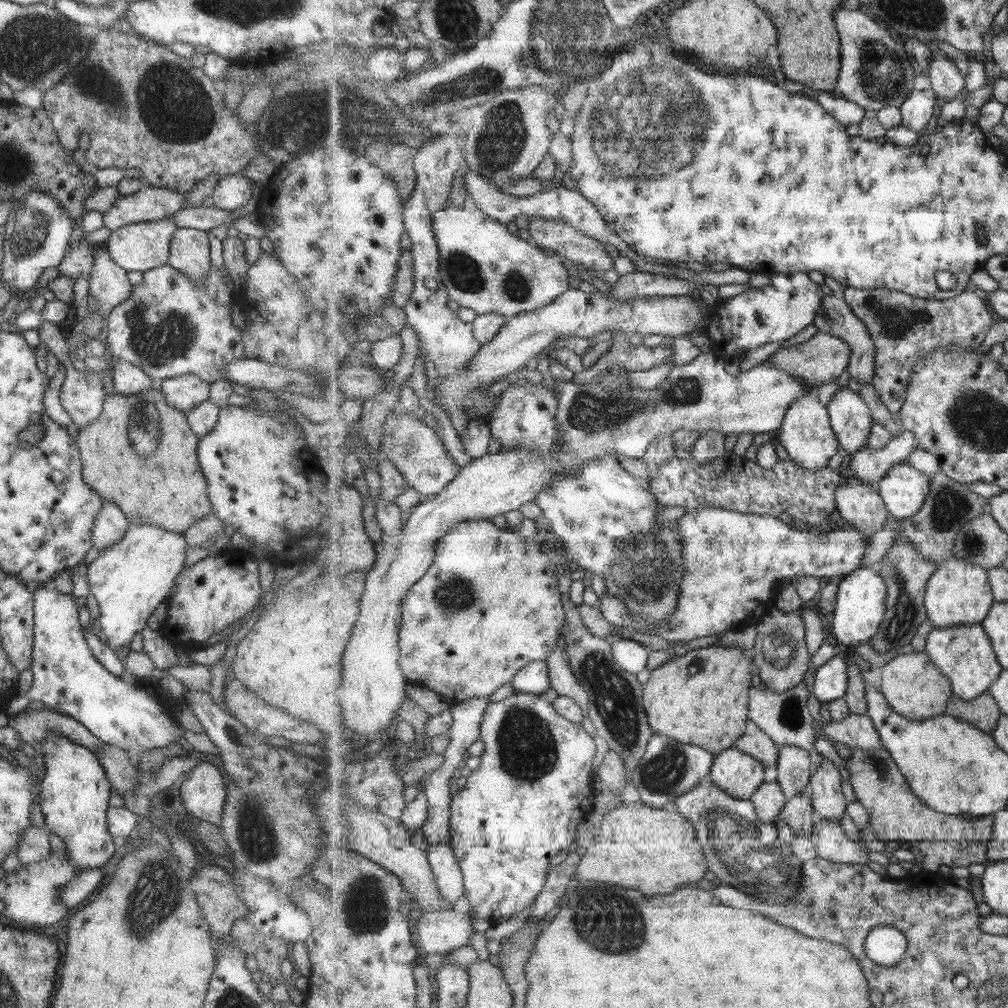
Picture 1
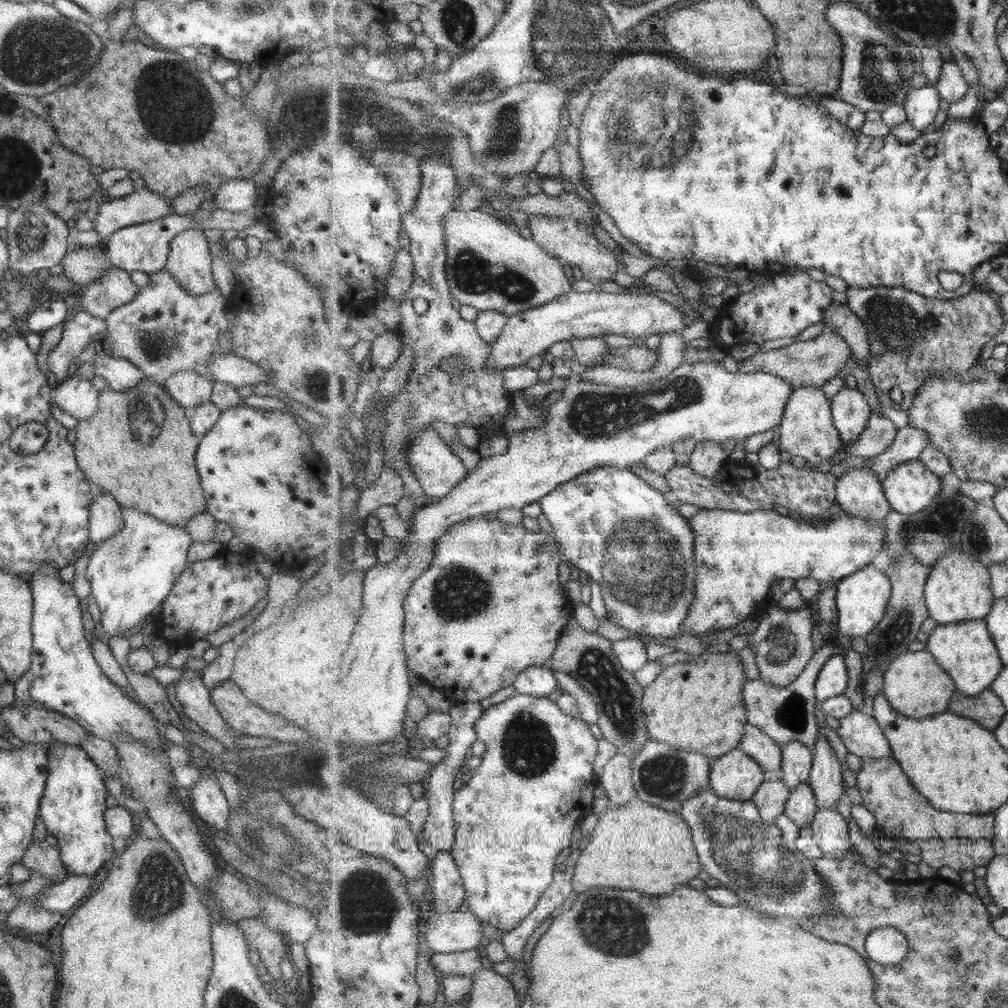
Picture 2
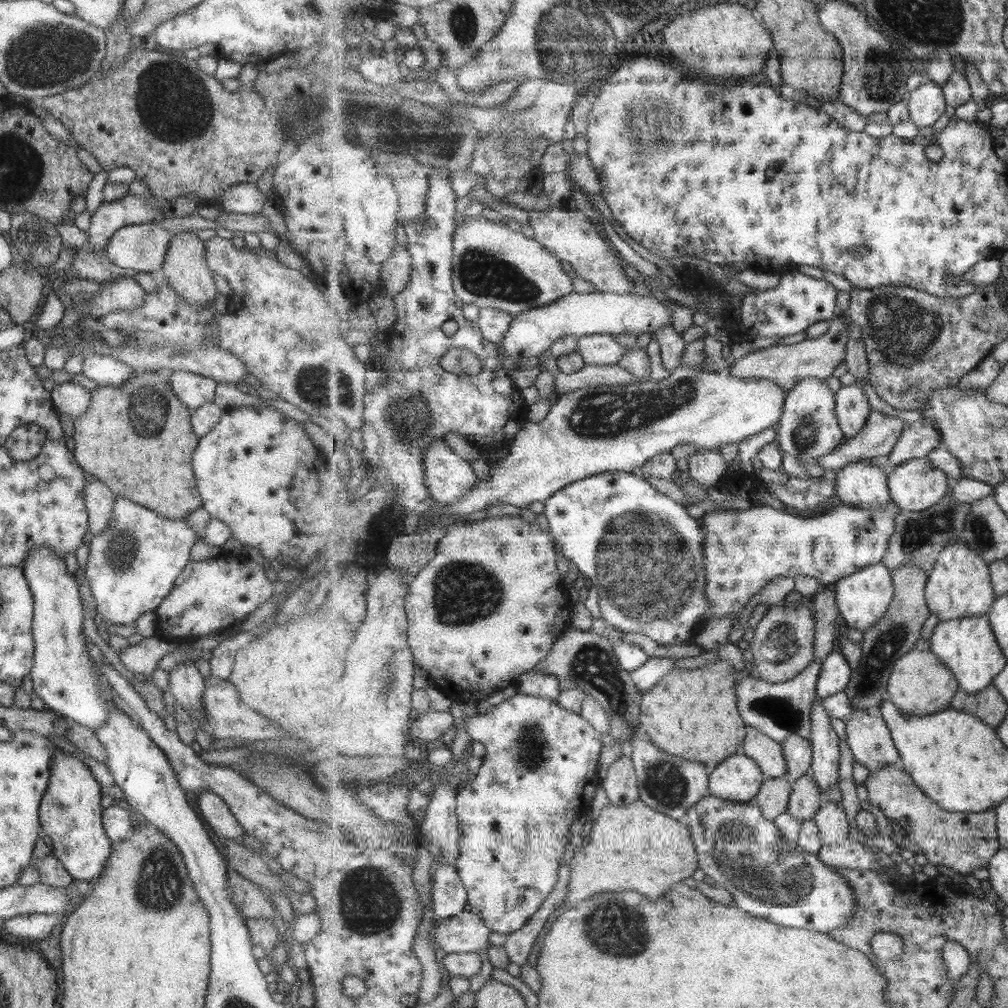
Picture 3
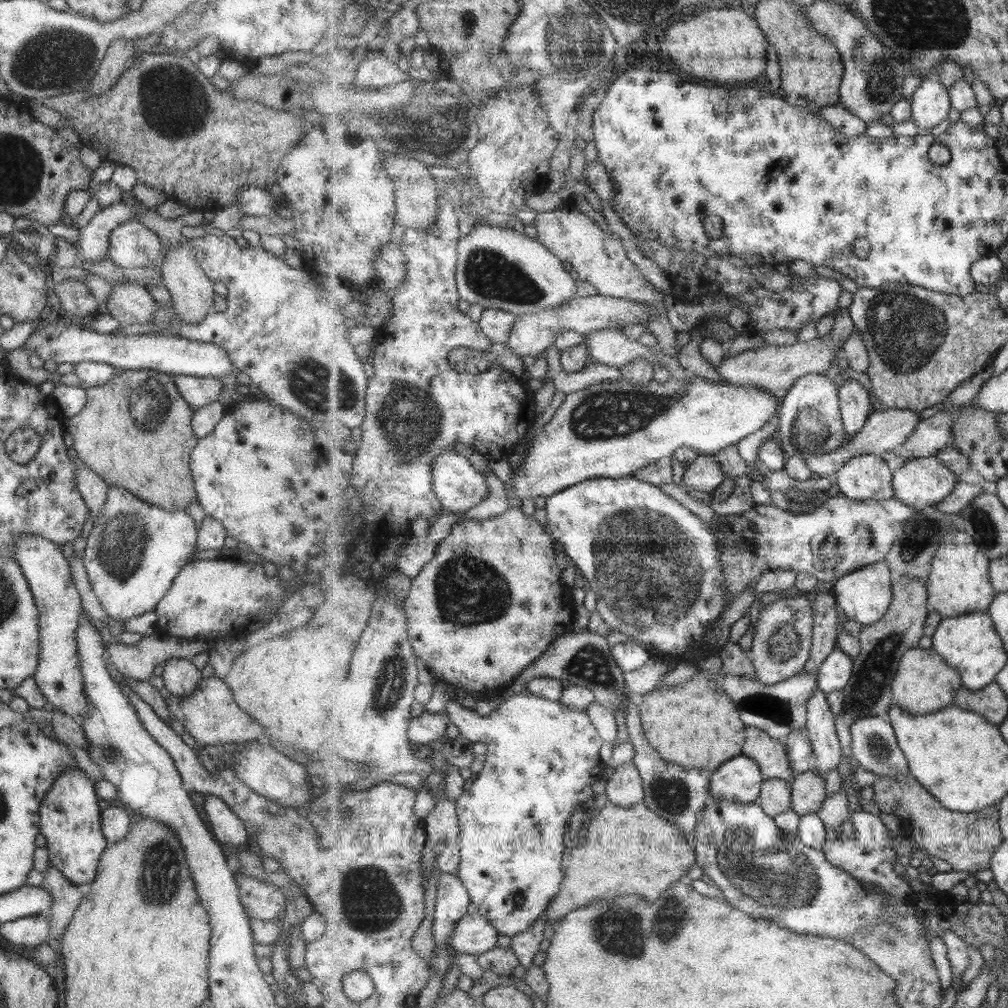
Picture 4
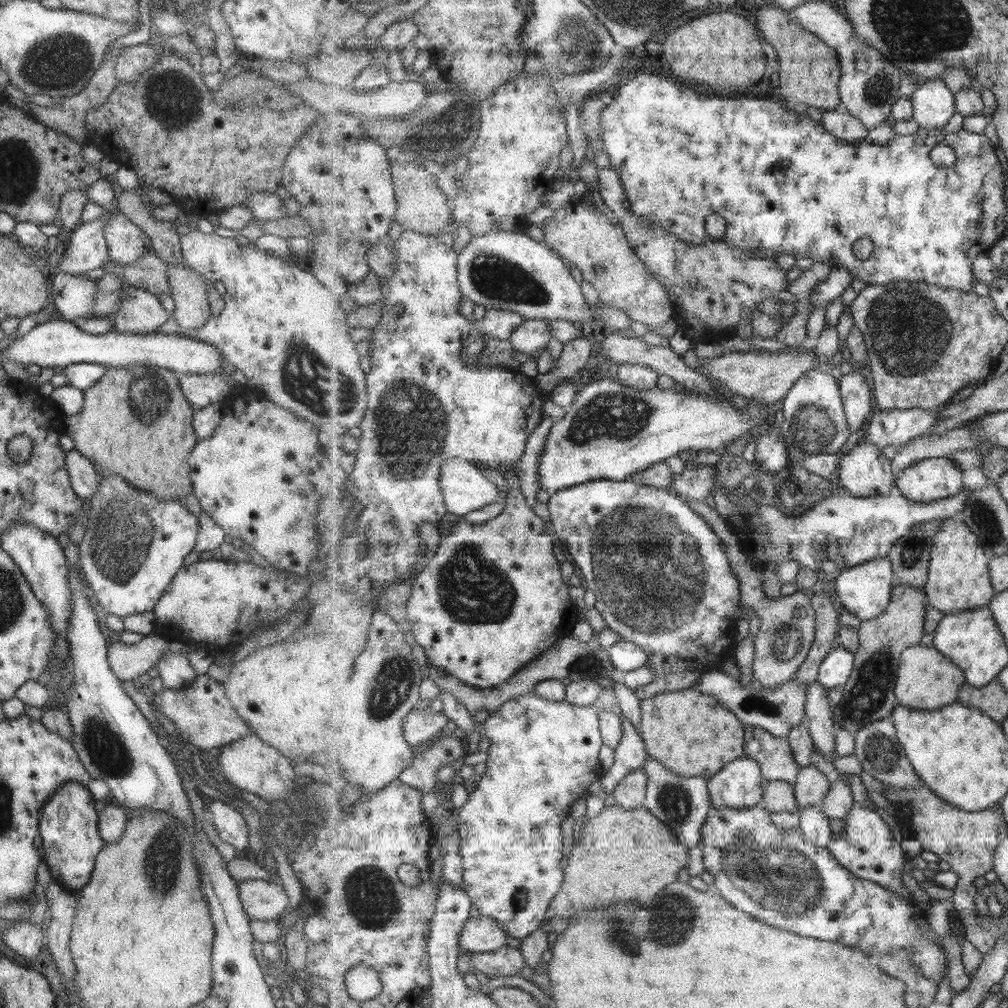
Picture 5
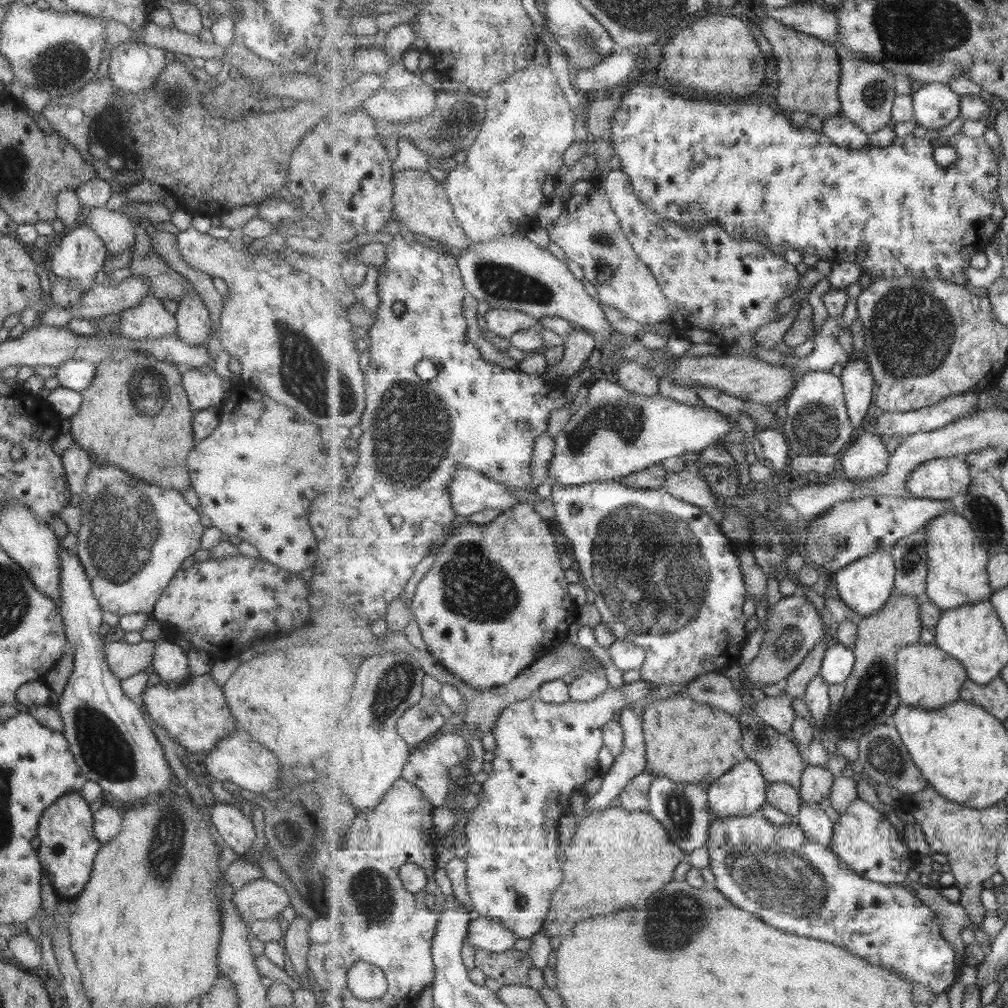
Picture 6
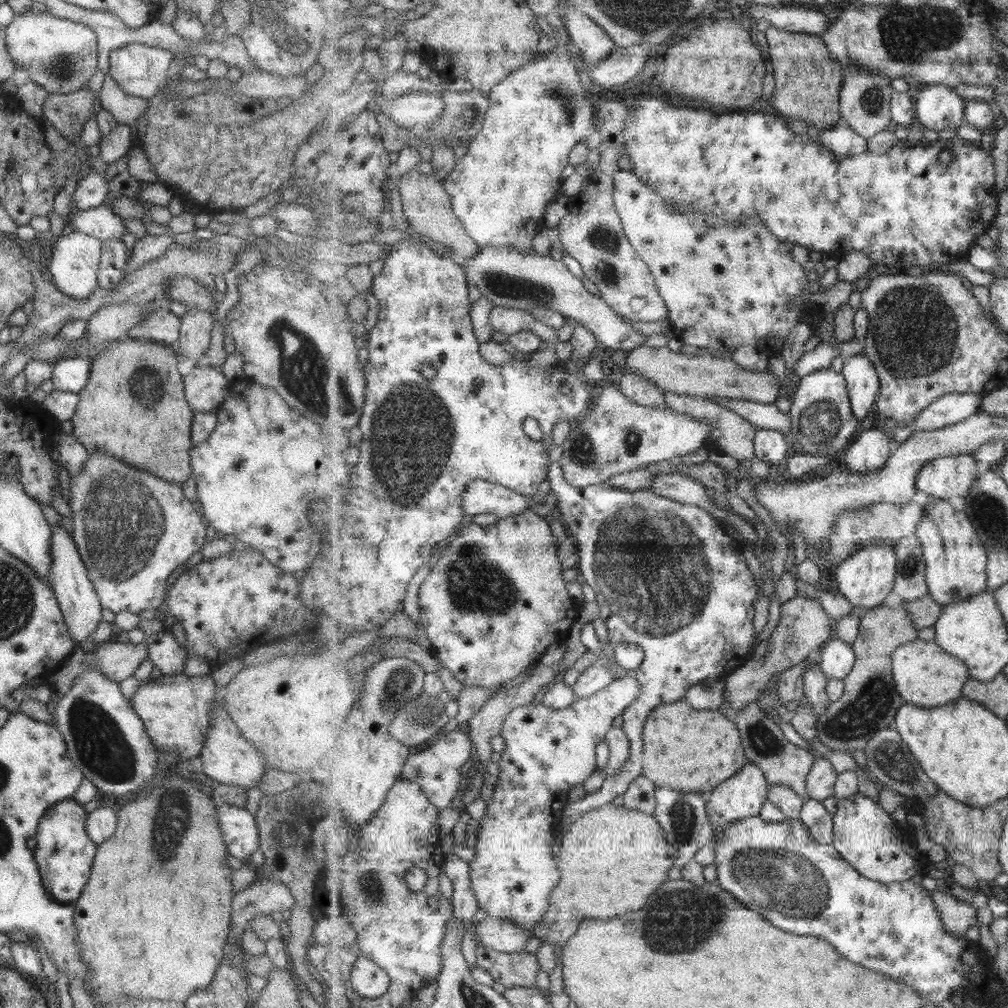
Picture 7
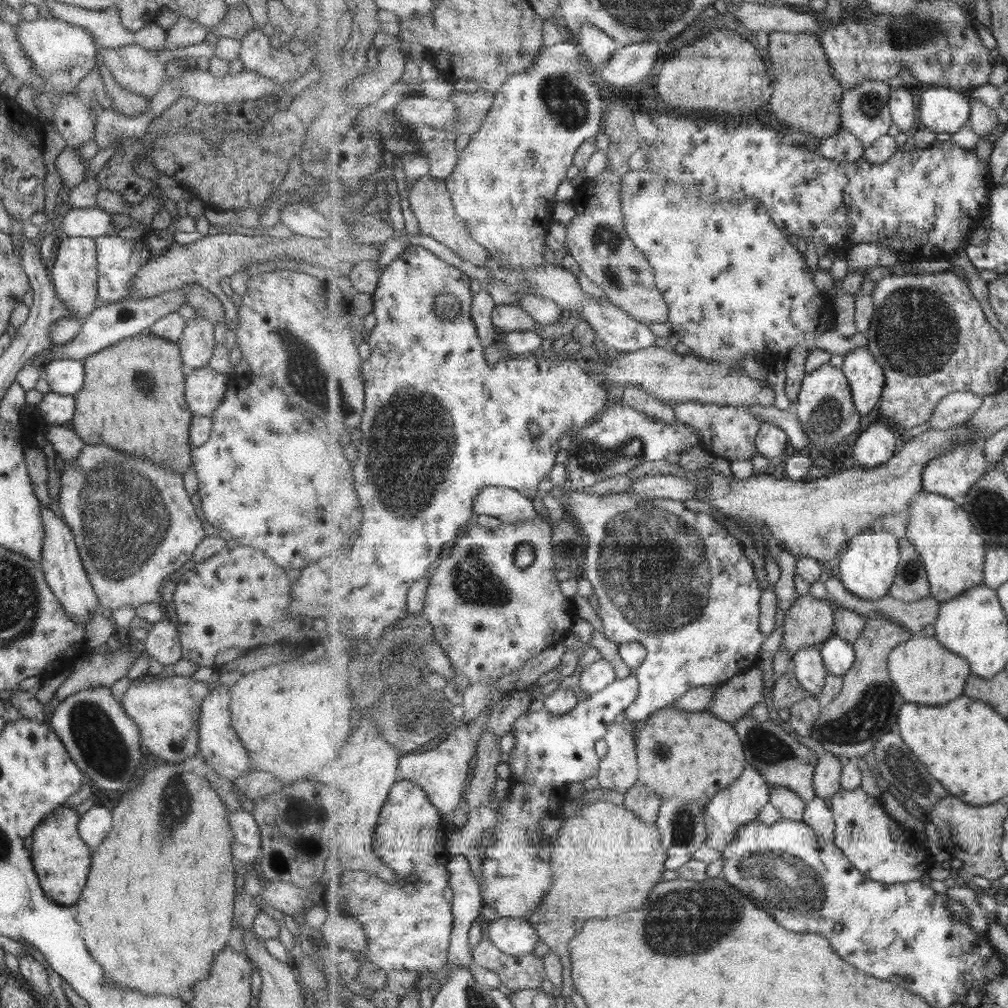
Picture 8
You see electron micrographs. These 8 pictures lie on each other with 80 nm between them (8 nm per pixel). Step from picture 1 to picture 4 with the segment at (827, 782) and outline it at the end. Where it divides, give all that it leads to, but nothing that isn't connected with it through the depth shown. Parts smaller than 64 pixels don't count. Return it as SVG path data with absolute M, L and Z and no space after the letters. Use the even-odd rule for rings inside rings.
M816 688L808 705L808 731L816 754L816 771L823 777L839 766L846 753L842 748L838 730L835 730L835 714L828 703L828 694Z

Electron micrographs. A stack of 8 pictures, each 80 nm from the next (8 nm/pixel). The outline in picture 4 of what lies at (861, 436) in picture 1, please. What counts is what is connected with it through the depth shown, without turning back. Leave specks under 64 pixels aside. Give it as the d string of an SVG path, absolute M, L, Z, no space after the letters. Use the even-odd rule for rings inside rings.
M847 379L839 387L842 402L842 419L848 435L856 435L865 425L870 414L875 410L871 395L865 386L854 379Z

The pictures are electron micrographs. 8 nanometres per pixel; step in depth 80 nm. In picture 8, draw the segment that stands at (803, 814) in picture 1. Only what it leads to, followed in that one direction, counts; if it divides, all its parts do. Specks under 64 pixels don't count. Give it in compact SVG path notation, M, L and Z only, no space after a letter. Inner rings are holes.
M832 752L821 754L814 774L814 789L817 790L819 798L831 798L842 789L844 765L839 761L839 757Z

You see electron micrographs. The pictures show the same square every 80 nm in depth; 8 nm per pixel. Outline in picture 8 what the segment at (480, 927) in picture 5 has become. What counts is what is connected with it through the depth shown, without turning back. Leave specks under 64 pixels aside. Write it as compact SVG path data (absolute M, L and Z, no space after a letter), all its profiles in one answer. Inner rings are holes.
M499 917L485 922L483 931L501 951L514 956L533 954L535 946L542 942L537 929L527 919Z

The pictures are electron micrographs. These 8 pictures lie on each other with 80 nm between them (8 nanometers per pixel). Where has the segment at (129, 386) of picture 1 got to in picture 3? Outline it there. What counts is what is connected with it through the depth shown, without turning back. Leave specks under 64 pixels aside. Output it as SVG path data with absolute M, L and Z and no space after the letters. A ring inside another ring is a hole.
M89 355L83 359L81 373L99 387L121 386L136 370L107 355Z

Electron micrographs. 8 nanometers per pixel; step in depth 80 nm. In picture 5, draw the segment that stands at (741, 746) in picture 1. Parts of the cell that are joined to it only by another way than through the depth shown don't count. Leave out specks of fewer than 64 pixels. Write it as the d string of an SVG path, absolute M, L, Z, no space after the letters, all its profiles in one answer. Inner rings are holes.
M746 725L746 756L762 766L766 782L797 782L801 766L787 737L779 738L760 726Z

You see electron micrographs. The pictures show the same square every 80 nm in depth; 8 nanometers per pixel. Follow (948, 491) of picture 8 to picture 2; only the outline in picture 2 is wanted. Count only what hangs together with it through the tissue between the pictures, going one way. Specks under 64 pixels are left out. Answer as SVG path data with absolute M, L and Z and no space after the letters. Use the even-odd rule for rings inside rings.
M918 459L897 466L884 476L883 487L898 517L926 510L943 492L942 478Z

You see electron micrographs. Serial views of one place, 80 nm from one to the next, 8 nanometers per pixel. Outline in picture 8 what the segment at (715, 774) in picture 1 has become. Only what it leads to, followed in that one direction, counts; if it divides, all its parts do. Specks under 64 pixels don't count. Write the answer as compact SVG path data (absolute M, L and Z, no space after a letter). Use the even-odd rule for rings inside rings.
M747 764L737 781L715 793L712 801L703 808L708 830L707 846L722 853L738 837L739 829L759 819L763 807L770 801L770 787L766 778Z

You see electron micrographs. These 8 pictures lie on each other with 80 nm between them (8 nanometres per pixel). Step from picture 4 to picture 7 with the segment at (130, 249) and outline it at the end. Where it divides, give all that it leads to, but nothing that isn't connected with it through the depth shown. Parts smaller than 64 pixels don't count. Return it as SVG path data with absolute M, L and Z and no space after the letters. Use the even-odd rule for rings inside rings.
M104 204L87 210L74 210L67 221L67 231L79 231L100 241L121 241L121 236L126 233L123 220Z

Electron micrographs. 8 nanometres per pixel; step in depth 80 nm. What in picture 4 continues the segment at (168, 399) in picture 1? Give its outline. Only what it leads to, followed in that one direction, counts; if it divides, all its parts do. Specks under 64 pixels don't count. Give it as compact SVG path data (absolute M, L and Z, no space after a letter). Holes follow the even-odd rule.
M172 375L175 388L191 409L201 408L204 404L217 401L222 389L220 379L196 377L193 375Z

